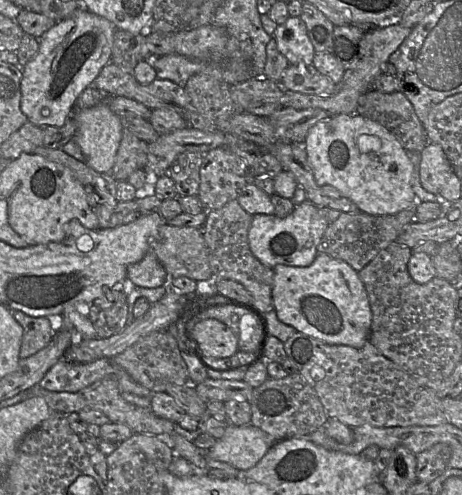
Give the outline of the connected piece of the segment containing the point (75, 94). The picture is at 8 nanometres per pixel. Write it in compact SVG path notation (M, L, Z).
M87 9L58 21L39 38L37 53L23 67L21 79L21 111L28 121L38 127L62 126L80 94L111 61L113 37L116 27L107 19Z

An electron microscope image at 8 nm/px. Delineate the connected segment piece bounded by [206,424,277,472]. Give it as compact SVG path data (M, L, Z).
M230 424L207 452L209 457L244 472L256 465L277 442L260 428Z

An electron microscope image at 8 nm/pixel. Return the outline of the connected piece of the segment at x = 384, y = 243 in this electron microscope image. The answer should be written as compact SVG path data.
M406 209L392 215L341 213L334 222L329 223L318 245L318 251L347 262L359 272L375 258L380 250L396 242L405 226L415 221L414 209Z

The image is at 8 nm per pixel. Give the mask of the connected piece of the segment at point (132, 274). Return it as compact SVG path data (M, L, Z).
M152 250L142 260L127 268L126 283L130 286L157 288L166 282L170 282L167 271Z

